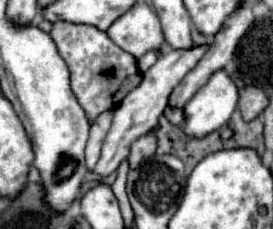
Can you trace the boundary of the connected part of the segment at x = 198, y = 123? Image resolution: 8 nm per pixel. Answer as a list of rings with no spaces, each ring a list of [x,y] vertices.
[[[225,70],[215,72],[209,82],[185,104],[183,132],[189,138],[205,138],[225,126],[237,108],[237,86]]]

